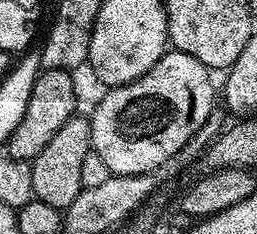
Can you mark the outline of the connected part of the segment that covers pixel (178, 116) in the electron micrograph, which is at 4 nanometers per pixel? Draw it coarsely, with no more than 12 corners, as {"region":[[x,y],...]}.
{"region":[[168,50],[107,88],[91,146],[112,176],[170,165],[217,104],[212,73]]}

